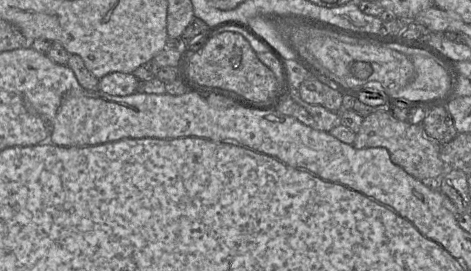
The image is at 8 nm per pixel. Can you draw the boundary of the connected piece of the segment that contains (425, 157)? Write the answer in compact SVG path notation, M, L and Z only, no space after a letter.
M377 111L364 117L352 145L357 149L373 147L387 149L394 164L421 181L435 180L446 171L446 165L440 158L441 145L429 138L421 125L398 120L390 111Z

